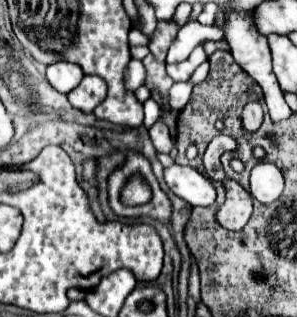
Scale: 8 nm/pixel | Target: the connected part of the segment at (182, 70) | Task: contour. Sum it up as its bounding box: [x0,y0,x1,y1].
[167,44,205,82]

